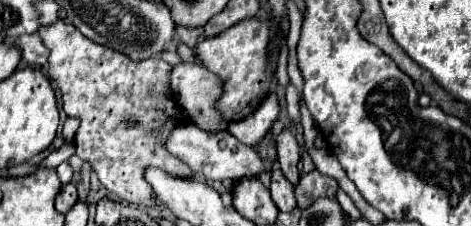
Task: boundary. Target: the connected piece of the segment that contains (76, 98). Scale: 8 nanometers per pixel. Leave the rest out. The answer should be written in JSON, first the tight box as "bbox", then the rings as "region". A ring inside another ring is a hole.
{"bbox":[38,19,192,205],"region":[[[64,19],[38,33],[50,49],[48,75],[56,81],[62,93],[62,109],[66,115],[82,119],[74,137],[76,155],[90,163],[108,191],[126,201],[152,205],[154,191],[144,179],[146,167],[152,165],[178,177],[192,177],[182,161],[168,155],[160,137],[146,135],[146,129],[150,127],[162,127],[168,131],[182,119],[182,111],[168,83],[172,65],[160,61],[158,57],[132,63],[128,55],[120,55],[120,51],[92,43]],[[128,119],[136,119],[138,125],[126,127]]]}

